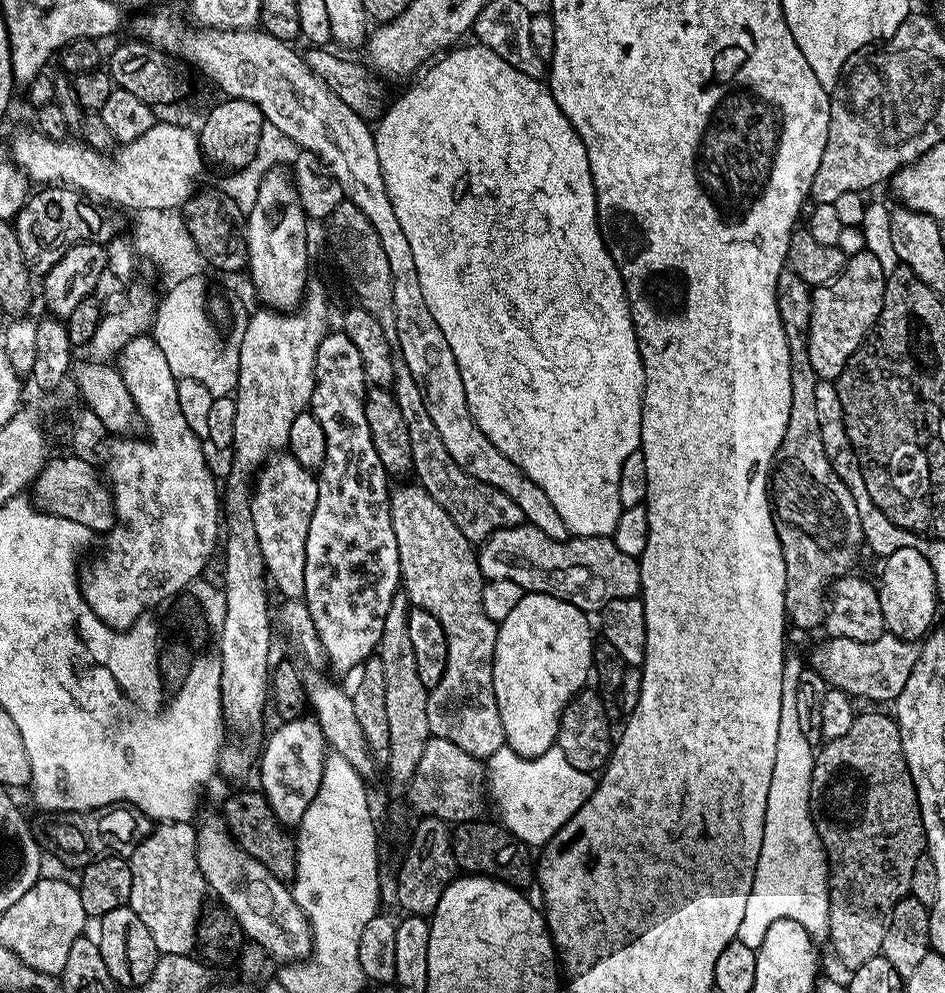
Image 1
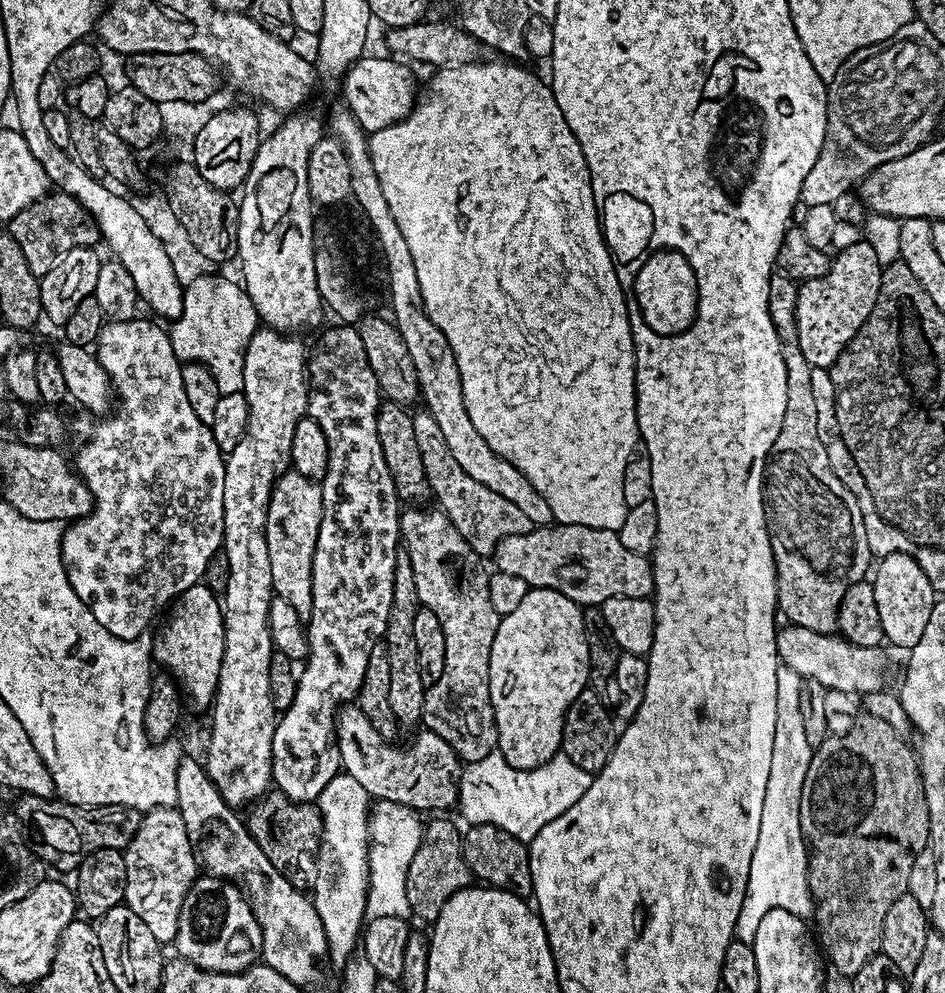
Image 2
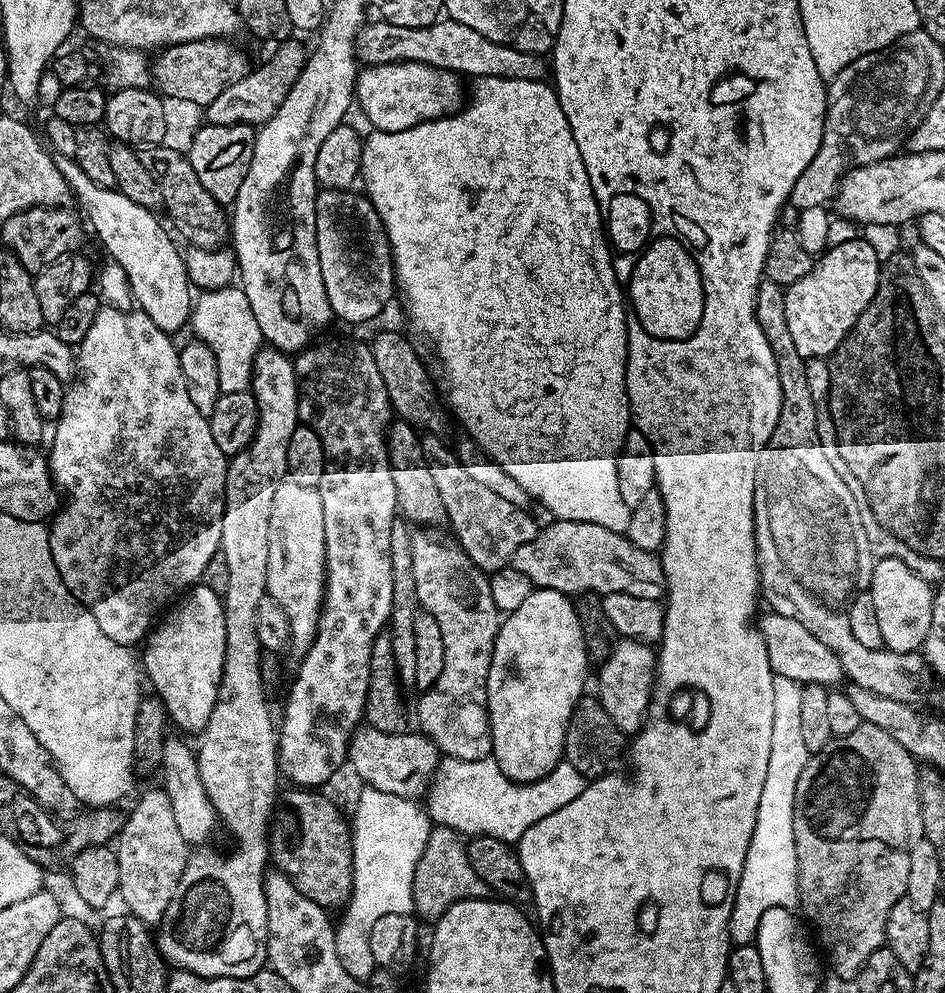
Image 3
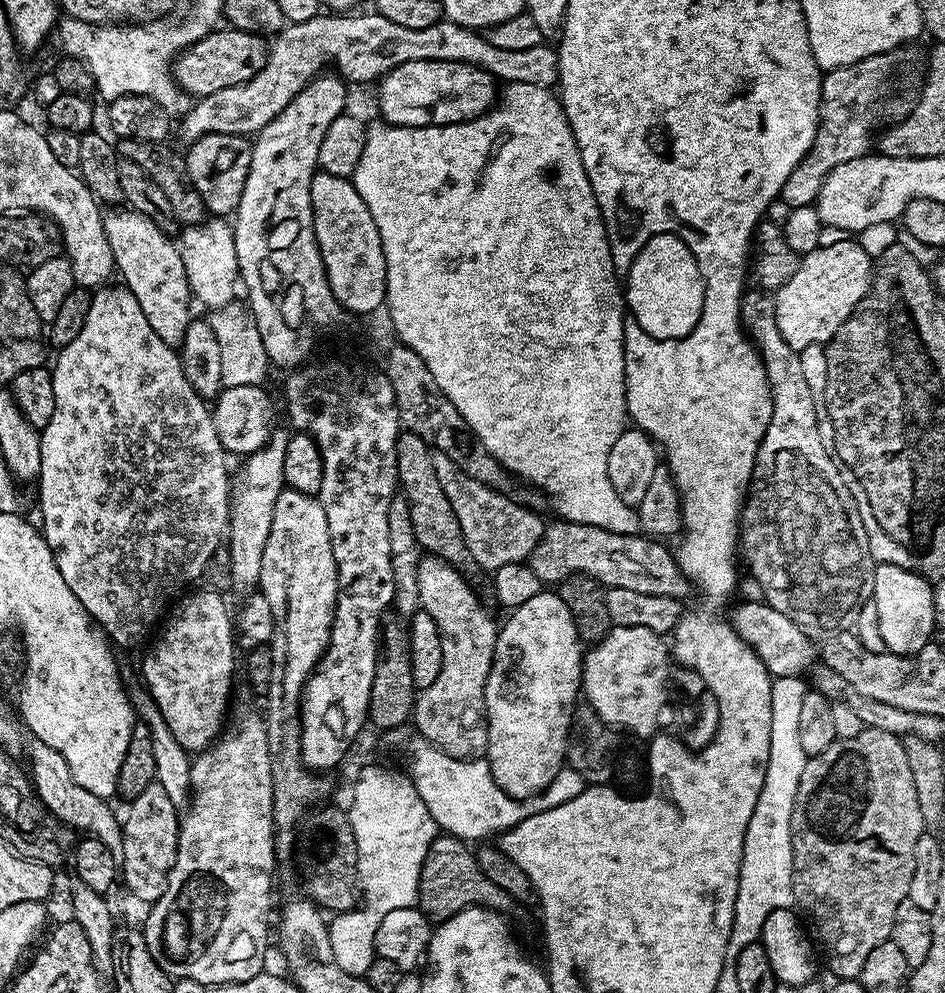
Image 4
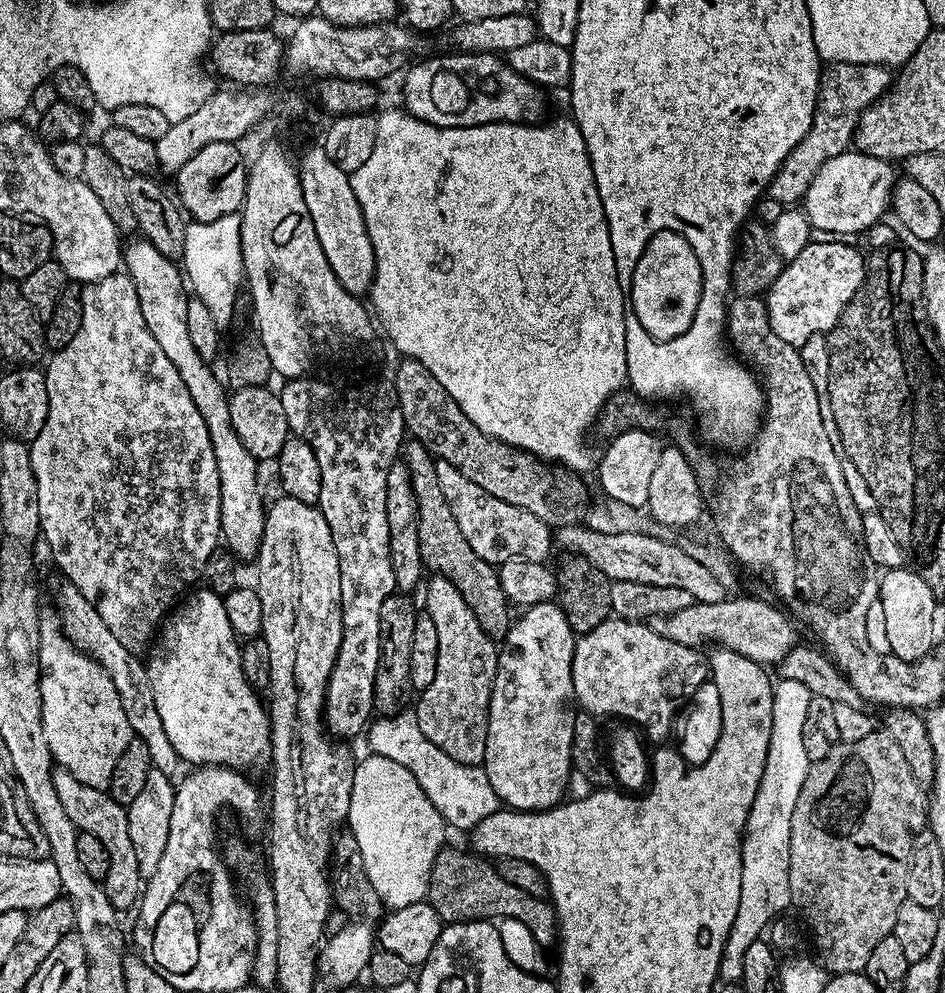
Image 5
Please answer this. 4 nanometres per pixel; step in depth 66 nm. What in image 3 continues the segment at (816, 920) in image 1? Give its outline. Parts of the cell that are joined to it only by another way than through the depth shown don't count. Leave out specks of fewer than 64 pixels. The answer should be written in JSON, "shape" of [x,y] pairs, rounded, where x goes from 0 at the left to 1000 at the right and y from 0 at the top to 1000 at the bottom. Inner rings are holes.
{"shape":[[[819,680],[819,736],[815,742],[815,768],[811,771],[811,788],[806,791],[806,804],[802,808],[802,824],[798,828],[794,856],[789,856],[789,868],[785,876],[785,884],[781,888],[779,907],[770,930],[770,946],[776,952],[794,951],[799,948],[802,928],[806,920],[811,920],[811,916],[841,915],[844,910],[844,888],[842,887],[844,864],[840,856],[840,808],[844,796],[844,783],[849,783],[849,775],[855,770],[857,760],[853,755],[853,746],[849,743],[850,694],[851,690],[840,687],[840,683]]]}

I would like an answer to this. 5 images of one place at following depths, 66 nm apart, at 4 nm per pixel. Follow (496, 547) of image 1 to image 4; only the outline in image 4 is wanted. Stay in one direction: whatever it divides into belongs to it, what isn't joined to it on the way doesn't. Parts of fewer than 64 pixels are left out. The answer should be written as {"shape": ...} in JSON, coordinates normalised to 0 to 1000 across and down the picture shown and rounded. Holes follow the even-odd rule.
{"shape":[[[587,527],[577,531],[561,561],[565,578],[569,578],[577,589],[588,590],[600,584],[603,578],[613,578],[628,581],[640,593],[657,592],[672,594],[675,598],[701,598],[716,602],[724,602],[728,592],[730,596],[728,581],[722,578],[714,559],[706,556],[697,543],[683,542],[677,538],[659,540],[633,530]]]}

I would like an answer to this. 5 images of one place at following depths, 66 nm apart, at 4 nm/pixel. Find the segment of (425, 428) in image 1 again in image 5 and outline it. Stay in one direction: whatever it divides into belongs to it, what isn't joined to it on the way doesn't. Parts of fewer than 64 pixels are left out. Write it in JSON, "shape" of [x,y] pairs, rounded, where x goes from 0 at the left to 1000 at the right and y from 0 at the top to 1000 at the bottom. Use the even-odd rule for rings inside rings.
{"shape":[[[462,463],[461,472],[472,507],[506,562],[523,570],[535,566],[541,560],[572,566],[581,563],[579,560],[586,556],[586,536],[581,528],[574,526],[574,522],[565,522],[565,518],[548,514],[548,510],[540,510],[540,506],[531,506],[531,502],[523,502],[523,497],[514,497],[510,489],[505,489],[486,473],[480,473],[476,465]]]}

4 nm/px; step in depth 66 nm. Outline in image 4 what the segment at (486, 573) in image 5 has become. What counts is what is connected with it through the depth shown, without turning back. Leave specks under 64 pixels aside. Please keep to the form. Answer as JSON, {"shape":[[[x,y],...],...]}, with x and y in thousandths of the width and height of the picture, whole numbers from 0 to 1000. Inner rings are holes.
{"shape":[[[431,433],[424,434],[423,440],[419,443],[421,491],[434,510],[434,526],[438,526],[438,542],[442,542],[446,553],[454,560],[462,560],[472,567],[491,574],[499,568],[499,559],[489,542],[489,530],[485,530],[480,510],[476,510],[476,502],[472,502],[472,496],[468,493],[468,485],[463,485],[463,477],[459,477],[457,456],[458,452],[450,443],[442,441],[442,437]]]}

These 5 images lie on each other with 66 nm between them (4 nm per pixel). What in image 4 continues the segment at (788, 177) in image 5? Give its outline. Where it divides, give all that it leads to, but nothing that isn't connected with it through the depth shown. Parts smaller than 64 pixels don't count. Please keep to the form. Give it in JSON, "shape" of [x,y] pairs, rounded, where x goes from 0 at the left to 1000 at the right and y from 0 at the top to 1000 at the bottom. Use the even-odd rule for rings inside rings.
{"shape":[[[965,46],[948,48],[944,52],[925,54],[921,58],[912,58],[912,62],[871,74],[868,126],[859,150],[842,168],[840,175],[832,179],[832,187],[828,187],[824,200],[839,210],[862,206],[874,179],[883,170],[893,163],[904,163],[906,159],[920,156],[924,152],[928,134],[951,125],[967,112],[980,80],[979,53],[968,52],[967,49]]]}

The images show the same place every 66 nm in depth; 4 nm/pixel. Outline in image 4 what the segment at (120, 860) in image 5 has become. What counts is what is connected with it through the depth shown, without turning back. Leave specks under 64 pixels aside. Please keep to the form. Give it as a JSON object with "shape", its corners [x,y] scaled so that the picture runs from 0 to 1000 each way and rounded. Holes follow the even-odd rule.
{"shape":[[[35,744],[33,748],[34,750],[30,753],[31,770],[29,769],[29,772],[32,774],[32,788],[41,809],[43,811],[47,809],[52,814],[50,817],[56,823],[59,821],[66,829],[73,830],[76,834],[86,834],[86,839],[101,842],[117,858],[125,860],[129,856],[131,840],[128,827],[125,822],[123,826],[117,812],[114,811],[117,809],[111,803],[95,800],[95,796],[83,792],[83,788],[78,788],[78,779],[74,779],[74,771],[70,771],[70,763],[66,763],[66,759],[61,759],[61,755],[49,751],[40,744]]]}

